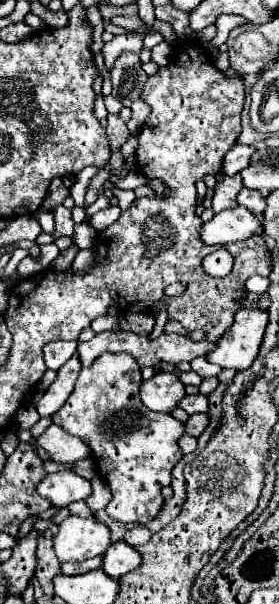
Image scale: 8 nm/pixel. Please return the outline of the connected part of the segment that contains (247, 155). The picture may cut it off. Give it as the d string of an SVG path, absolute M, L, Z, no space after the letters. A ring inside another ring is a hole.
M235 144L223 158L223 172L227 176L235 176L239 174L243 168L249 166L249 160L253 156L255 148L251 146L243 146L243 144Z

